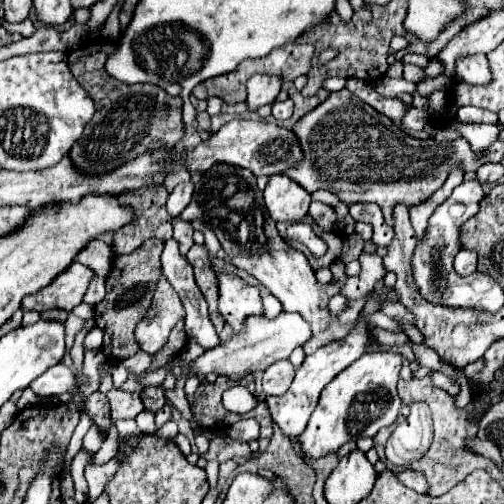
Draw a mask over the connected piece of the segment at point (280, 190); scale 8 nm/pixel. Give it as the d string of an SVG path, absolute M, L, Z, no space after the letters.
M276 174L268 180L264 200L276 222L298 222L308 214L310 206L310 194L284 174Z

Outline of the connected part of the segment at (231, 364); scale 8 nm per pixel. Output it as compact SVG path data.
M280 312L276 318L266 318L266 316L250 316L244 322L244 328L240 332L234 332L230 340L218 344L216 348L206 350L200 358L196 358L192 362L192 368L196 370L196 374L218 374L218 376L226 376L232 380L240 380L256 370L266 370L268 366L272 366L278 360L284 360L292 354L294 348L302 346L306 340L310 340L310 326L306 326L306 320L300 314L292 314L292 312Z

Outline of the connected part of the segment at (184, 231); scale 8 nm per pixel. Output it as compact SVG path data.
M178 216L172 218L172 226L174 226L174 238L180 242L180 254L186 254L194 244L192 226L190 226L190 222L186 222L186 220L178 218Z

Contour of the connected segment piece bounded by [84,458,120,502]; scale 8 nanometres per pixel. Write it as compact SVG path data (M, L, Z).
M112 458L104 466L88 466L86 468L84 474L86 474L88 486L90 486L90 494L88 494L88 500L90 502L94 502L102 494L104 484L114 476L114 472L118 470L118 464L120 464L120 460L118 458Z

